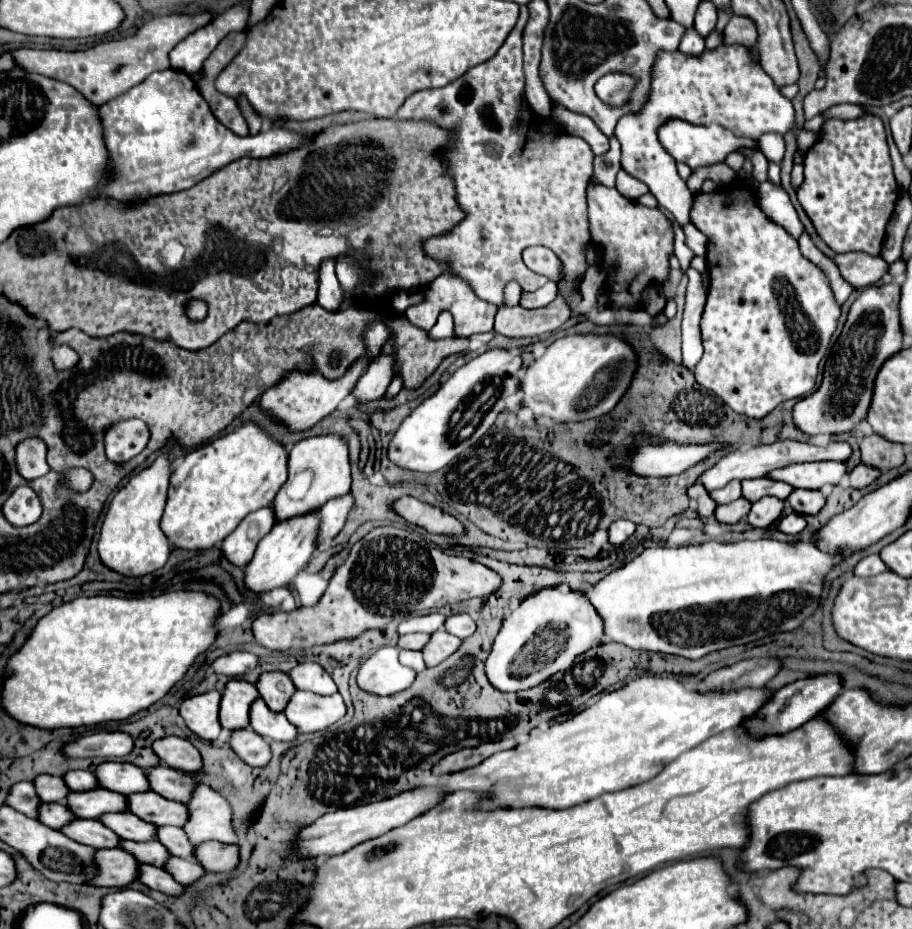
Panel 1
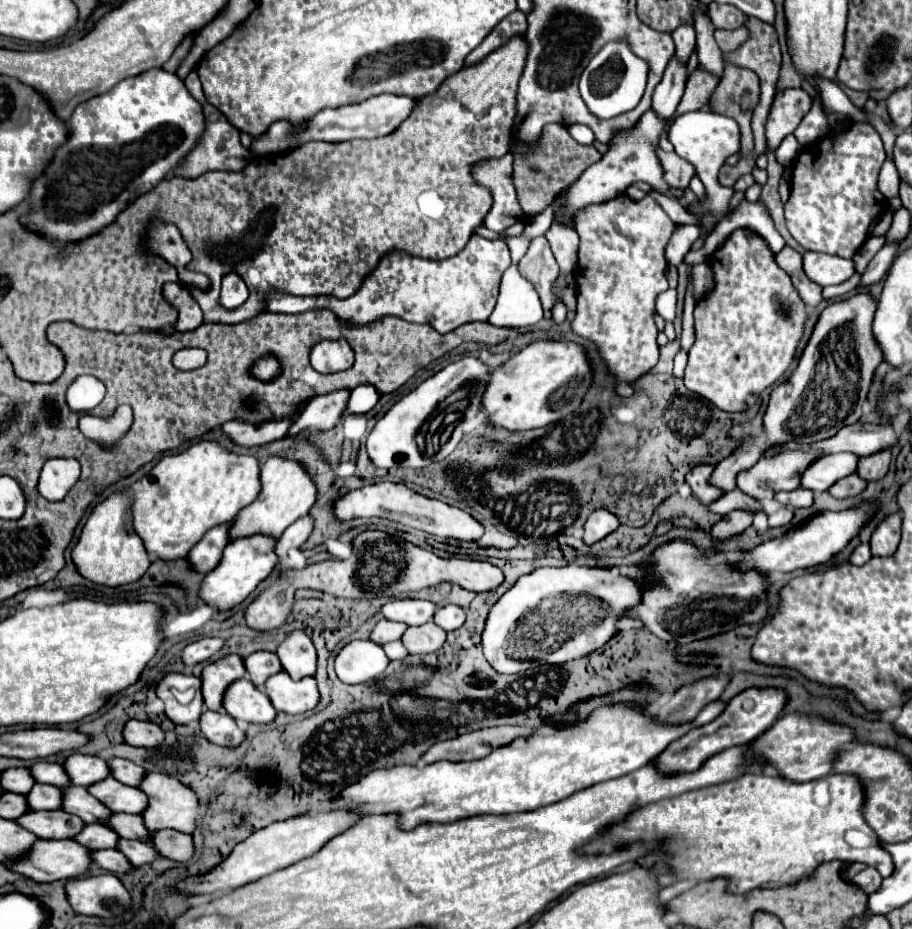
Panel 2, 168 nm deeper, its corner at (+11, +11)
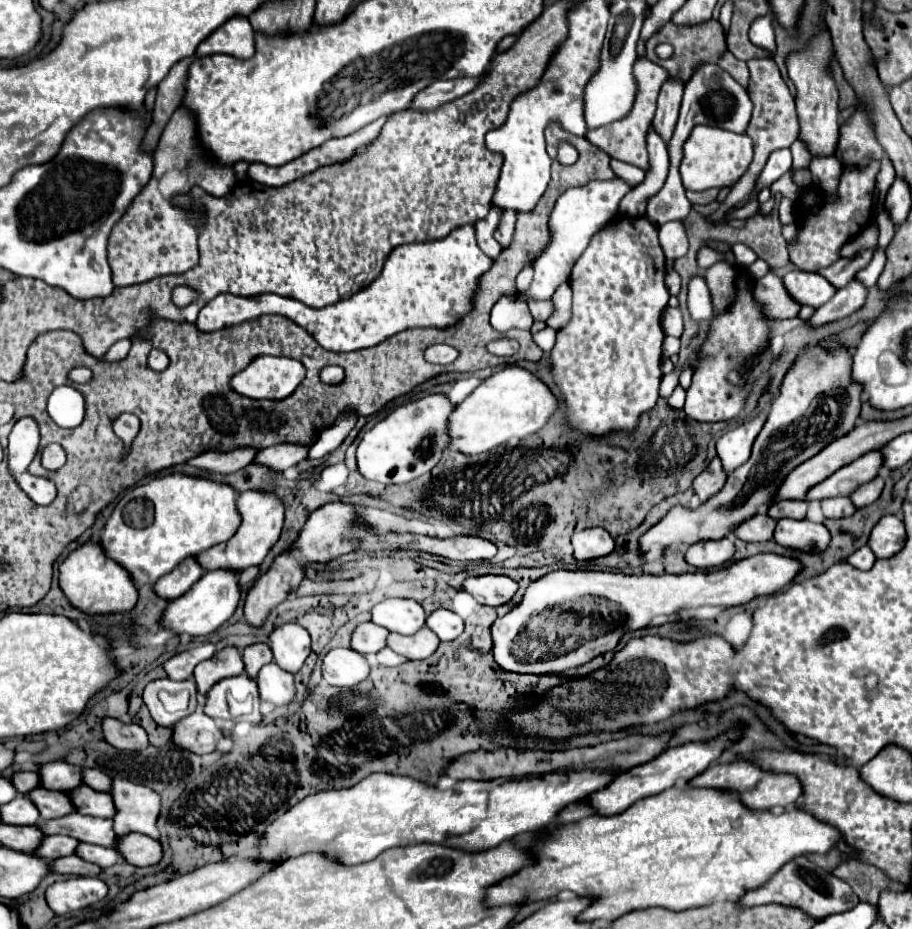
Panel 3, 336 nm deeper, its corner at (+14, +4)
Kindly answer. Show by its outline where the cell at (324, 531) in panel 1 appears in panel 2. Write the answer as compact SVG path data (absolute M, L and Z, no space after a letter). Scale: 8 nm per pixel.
M305 515L305 517L301 517L301 519L297 519L297 521L279 537L277 547L275 547L275 553L277 553L279 557L285 557L291 547L301 547L303 541L307 541L311 533L313 533L313 517Z

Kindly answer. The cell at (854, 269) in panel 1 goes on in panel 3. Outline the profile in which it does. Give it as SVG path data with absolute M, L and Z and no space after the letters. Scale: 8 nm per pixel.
M796 270L796 272L788 272L782 280L786 284L786 292L790 292L790 296L794 296L794 300L798 300L798 304L802 306L820 308L836 292L834 286L816 272Z

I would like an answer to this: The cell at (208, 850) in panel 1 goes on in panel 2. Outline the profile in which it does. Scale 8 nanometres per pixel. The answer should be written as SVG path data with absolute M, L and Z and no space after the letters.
M163 829L153 833L153 845L163 857L173 861L183 861L183 863L189 861L195 853L193 837L175 829Z

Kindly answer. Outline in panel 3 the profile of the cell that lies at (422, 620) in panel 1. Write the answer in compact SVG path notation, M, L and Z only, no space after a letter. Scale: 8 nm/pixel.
M386 598L372 608L372 622L390 632L414 634L426 622L426 612L416 600Z

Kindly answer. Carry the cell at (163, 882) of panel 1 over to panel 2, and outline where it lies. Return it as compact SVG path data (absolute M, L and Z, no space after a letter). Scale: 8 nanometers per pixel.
M101 849L101 851L95 851L93 853L93 861L99 867L103 867L103 869L107 869L111 873L131 873L135 869L133 863L121 851L117 851L117 849Z

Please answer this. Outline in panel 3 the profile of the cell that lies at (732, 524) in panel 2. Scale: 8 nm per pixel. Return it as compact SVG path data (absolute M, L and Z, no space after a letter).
M706 540L700 544L694 544L688 548L688 552L684 554L684 560L688 564L692 564L694 568L716 568L722 566L726 560L730 560L734 554L734 542L732 540Z

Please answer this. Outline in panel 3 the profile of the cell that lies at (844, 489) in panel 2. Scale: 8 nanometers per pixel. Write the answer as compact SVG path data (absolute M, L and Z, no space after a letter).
M826 498L822 502L822 512L824 518L846 518L852 516L856 512L856 508L852 506L850 498Z

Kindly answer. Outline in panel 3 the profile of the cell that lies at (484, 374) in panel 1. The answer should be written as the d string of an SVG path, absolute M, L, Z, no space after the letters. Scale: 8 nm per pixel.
M444 394L426 396L422 400L398 406L392 414L364 434L356 450L358 472L366 480L382 484L404 484L430 472L438 464L442 450L448 446L446 420L450 412L452 404Z

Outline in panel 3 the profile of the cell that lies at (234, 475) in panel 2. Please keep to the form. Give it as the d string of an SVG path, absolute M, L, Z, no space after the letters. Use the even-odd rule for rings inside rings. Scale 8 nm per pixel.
M182 474L154 478L148 484L132 488L126 498L116 504L98 538L98 544L100 548L104 548L104 554L108 558L122 564L122 568L130 572L132 582L136 586L154 584L158 578L174 570L184 558L196 556L206 548L212 548L214 544L230 540L230 536L234 536L240 524L240 514L236 510L238 494L234 492L234 488L204 478L192 478ZM136 496L152 500L156 508L154 522L144 530L126 526L120 514L126 504L126 498Z

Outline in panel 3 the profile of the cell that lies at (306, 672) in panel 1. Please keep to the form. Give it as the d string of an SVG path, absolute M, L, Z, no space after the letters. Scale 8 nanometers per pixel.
M282 624L270 634L274 662L288 672L298 672L310 654L310 636L298 624Z

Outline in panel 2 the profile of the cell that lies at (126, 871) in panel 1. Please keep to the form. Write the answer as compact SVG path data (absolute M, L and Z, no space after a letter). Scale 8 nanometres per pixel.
M39 839L21 861L7 863L7 867L41 883L51 883L59 879L67 881L81 877L91 869L93 865L91 853L93 853L91 849L77 845L77 841L73 839L63 841Z

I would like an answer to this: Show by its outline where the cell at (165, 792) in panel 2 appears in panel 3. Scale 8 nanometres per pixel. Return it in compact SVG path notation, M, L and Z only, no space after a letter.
M114 778L110 796L114 800L114 832L124 836L128 832L140 832L150 838L158 839L158 812L160 796L148 786L134 784L130 780Z

